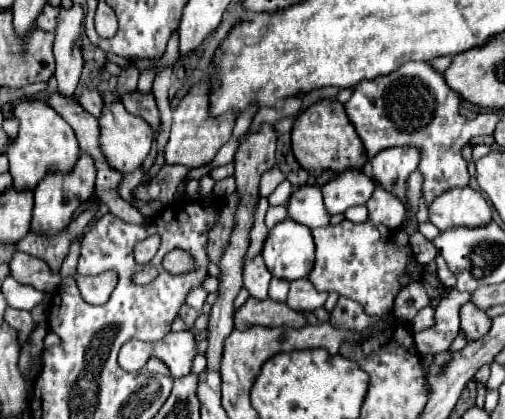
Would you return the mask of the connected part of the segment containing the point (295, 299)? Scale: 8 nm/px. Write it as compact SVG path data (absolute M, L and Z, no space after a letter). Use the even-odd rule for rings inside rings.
M296 279L290 283L290 293L286 299L286 305L296 311L314 311L318 307L324 307L328 293L320 293L310 285L308 279Z

